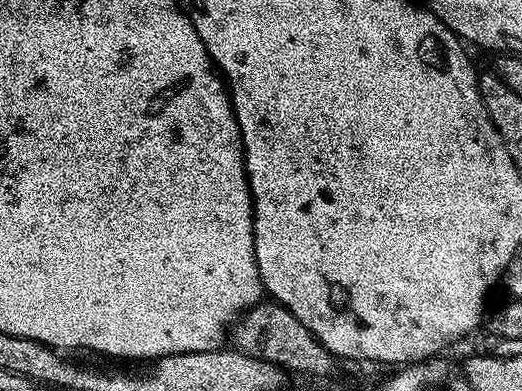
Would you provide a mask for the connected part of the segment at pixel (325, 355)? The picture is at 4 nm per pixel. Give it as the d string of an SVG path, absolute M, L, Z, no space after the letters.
M272 299L252 305L237 318L231 329L231 341L238 353L248 357L260 357L277 368L297 373L321 373L335 364L333 354L323 348L311 330L303 327L291 311L287 311Z

